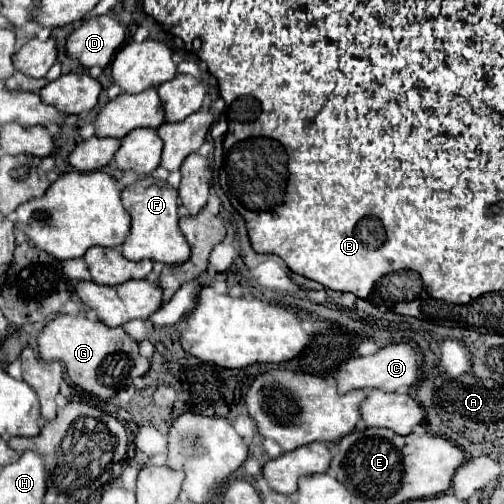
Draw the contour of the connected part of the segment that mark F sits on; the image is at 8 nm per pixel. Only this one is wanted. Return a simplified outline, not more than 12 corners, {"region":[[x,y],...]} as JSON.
{"region":[[139,179],[121,193],[129,261],[183,263],[177,191]]}

